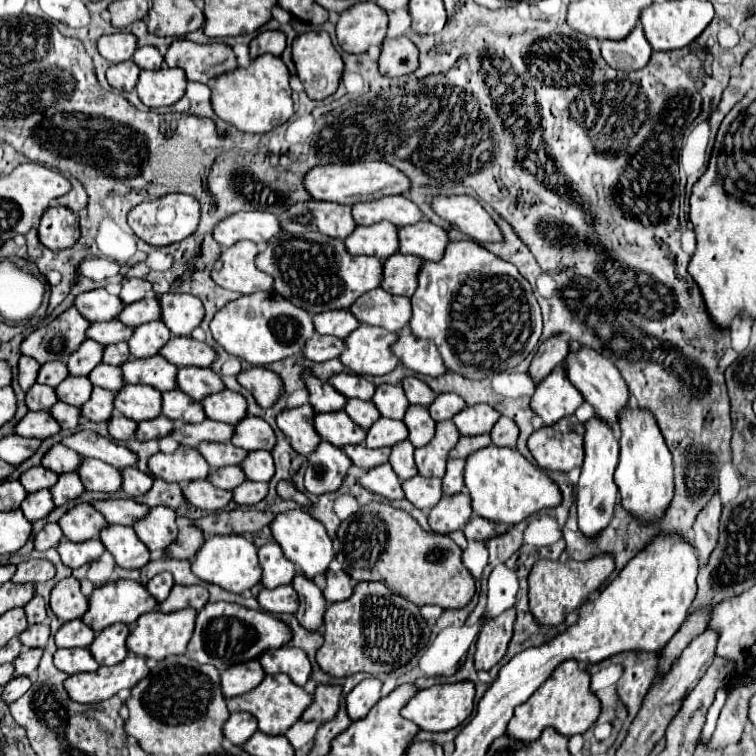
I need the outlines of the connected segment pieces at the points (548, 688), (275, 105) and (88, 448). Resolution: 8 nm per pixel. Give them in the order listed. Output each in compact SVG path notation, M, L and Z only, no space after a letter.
M567 660L555 668L551 678L539 686L539 690L521 706L515 708L513 718L509 720L507 734L515 740L537 740L547 726L553 726L563 736L583 734L589 730L599 716L599 698L591 692L591 676L587 670L581 670L575 660Z
M263 54L257 60L253 60L249 68L237 68L213 80L211 88L213 110L221 120L233 124L241 132L265 134L275 126L285 124L295 114L291 98L293 90L289 86L289 78L291 74L281 58Z
M79 430L61 440L67 448L75 450L83 458L97 458L105 464L111 464L115 468L127 468L135 466L135 454L127 450L123 444L115 442L113 438L105 438L91 430Z

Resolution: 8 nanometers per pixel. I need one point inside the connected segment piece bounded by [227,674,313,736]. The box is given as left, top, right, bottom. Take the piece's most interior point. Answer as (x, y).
(277, 703)

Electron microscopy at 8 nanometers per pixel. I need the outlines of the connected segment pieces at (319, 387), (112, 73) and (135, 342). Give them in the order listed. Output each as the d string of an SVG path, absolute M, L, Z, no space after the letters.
M309 368L301 372L301 380L305 382L305 388L309 390L309 404L315 408L315 412L343 410L347 400L327 382L321 382L317 376L313 376Z
M125 60L119 64L111 64L107 70L107 82L115 88L115 90L133 90L137 84L141 68L133 62L133 60Z
M153 320L147 324L135 326L127 344L133 358L149 358L149 356L155 356L169 338L171 338L171 332L167 330L167 326L163 326L161 320Z

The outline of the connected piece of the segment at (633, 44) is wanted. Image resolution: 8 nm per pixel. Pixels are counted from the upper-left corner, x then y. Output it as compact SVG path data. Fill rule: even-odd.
M637 24L633 28L633 32L623 38L623 40L603 40L601 42L601 54L603 60L615 68L615 70L623 70L623 72L631 72L631 70L641 70L647 66L649 58L651 58L651 44L647 42L641 24Z

